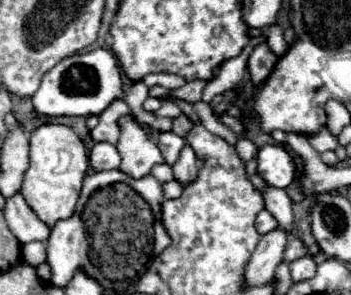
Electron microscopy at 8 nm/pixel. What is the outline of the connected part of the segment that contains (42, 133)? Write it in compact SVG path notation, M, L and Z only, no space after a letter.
M45 123L31 133L31 165L25 171L21 193L27 205L39 215L39 219L53 227L57 221L67 219L75 211L75 203L81 193L81 183L89 167L89 155L83 141L71 127Z

